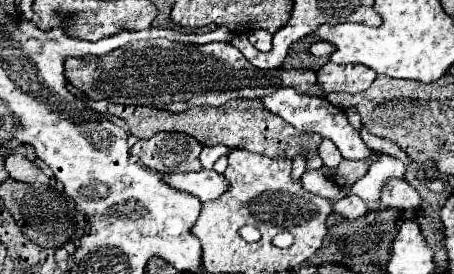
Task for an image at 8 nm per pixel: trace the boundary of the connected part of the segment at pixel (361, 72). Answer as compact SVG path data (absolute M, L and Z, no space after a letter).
M326 63L316 71L316 77L318 77L316 83L326 95L334 91L360 93L372 85L376 73L370 67L364 67L358 63L350 63L350 65Z

